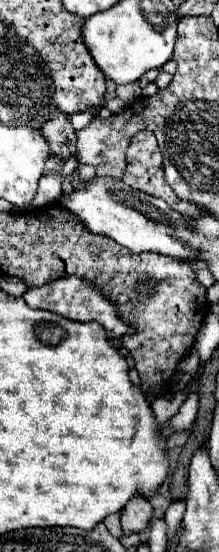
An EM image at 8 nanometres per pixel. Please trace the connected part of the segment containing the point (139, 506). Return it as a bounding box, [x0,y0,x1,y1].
[120,494,152,534]

